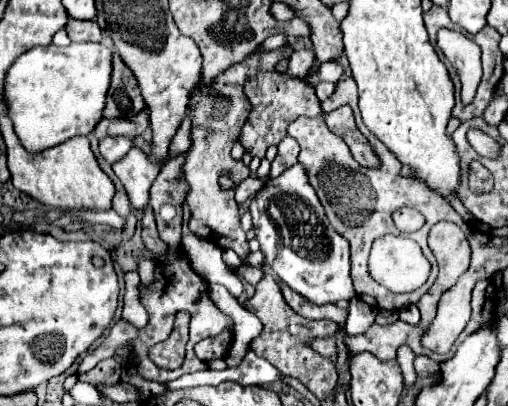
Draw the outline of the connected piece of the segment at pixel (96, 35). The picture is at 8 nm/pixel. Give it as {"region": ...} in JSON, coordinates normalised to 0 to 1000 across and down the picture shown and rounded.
{"region":[[[138,49],[134,54],[134,94],[142,103],[197,103],[201,74],[185,49]]]}

